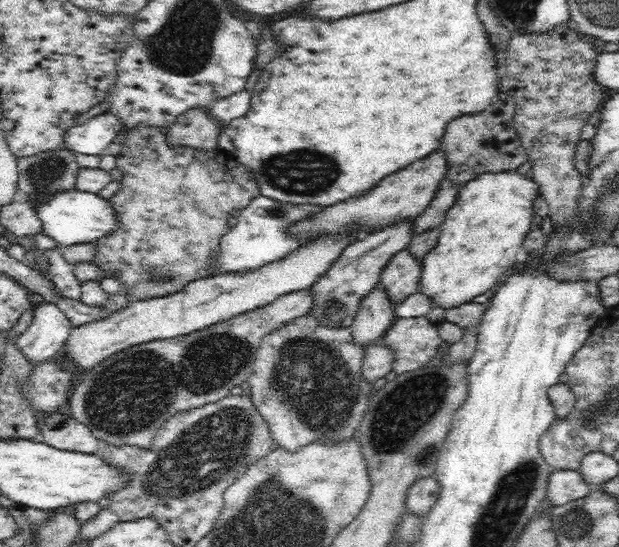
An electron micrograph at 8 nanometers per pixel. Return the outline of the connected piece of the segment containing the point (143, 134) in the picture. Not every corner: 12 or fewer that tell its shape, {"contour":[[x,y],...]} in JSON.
{"contour":[[131,127],[91,263],[133,300],[211,277],[261,195],[234,156]]}

